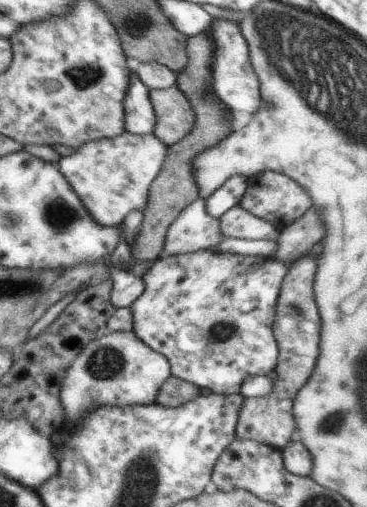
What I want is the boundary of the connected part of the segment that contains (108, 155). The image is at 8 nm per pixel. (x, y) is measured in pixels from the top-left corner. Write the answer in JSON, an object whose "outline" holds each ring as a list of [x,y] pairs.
{"outline":[[[130,134],[110,140],[90,141],[70,156],[61,157],[59,170],[81,198],[99,226],[118,226],[131,211],[142,212],[149,203],[149,189],[165,163],[168,147],[151,134]]]}

